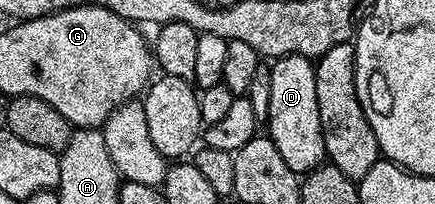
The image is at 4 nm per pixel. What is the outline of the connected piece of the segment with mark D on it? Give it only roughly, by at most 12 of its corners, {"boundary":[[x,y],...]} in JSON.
{"boundary":[[312,58],[271,65],[265,129],[306,175],[327,152]]}

